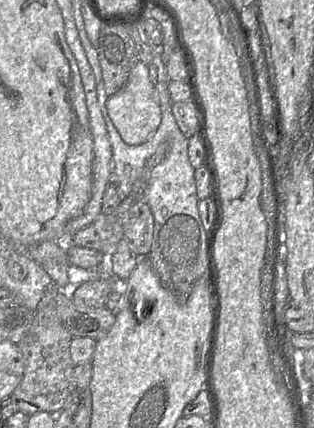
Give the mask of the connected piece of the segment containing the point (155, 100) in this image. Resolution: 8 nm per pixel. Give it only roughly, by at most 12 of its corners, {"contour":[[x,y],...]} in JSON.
{"contour":[[138,61],[106,101],[128,145],[146,142],[162,120],[149,67]]}

